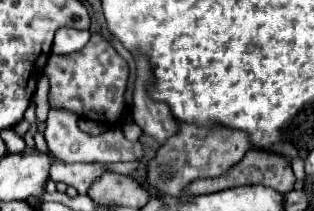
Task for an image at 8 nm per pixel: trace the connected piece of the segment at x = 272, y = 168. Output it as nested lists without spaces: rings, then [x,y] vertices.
[[[250,149],[240,163],[230,167],[224,175],[216,179],[198,179],[188,185],[186,191],[192,195],[206,195],[216,193],[240,185],[266,185],[276,189],[278,193],[288,193],[294,187],[294,173],[290,167],[290,161],[286,157],[266,153],[266,151],[254,151]]]

